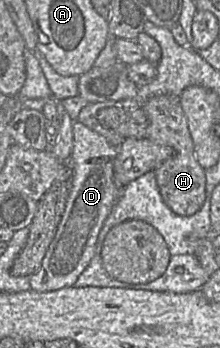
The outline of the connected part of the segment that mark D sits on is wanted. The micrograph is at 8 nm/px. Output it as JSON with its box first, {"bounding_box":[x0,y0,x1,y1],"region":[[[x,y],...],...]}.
{"bounding_box":[29,120,123,292],"region":[[[74,120],[72,125],[73,148],[70,159],[66,162],[70,164],[73,172],[71,189],[56,234],[41,267],[29,277],[30,289],[37,292],[74,286],[93,258],[98,235],[123,189],[114,181],[114,160],[118,147],[77,120]]]}

